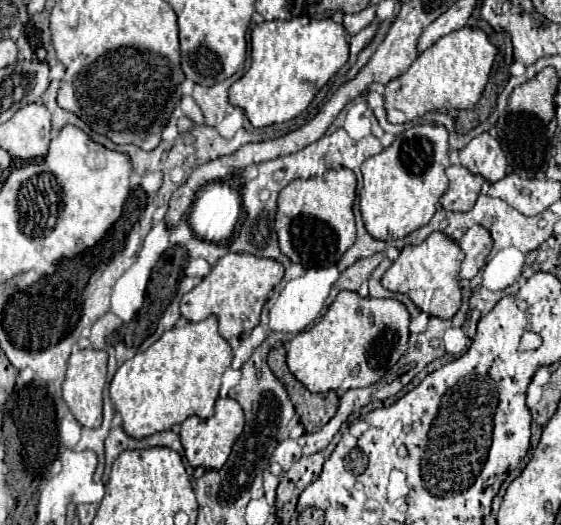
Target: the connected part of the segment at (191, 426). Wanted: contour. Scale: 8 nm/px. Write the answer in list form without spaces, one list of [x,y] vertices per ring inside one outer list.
[[[226,396],[226,398],[218,398],[216,400],[216,412],[214,416],[202,420],[198,416],[190,416],[180,424],[180,440],[186,452],[186,460],[192,468],[196,466],[204,466],[204,468],[222,468],[224,462],[228,460],[228,454],[232,450],[234,440],[242,434],[244,428],[244,412],[240,408],[240,404]]]

